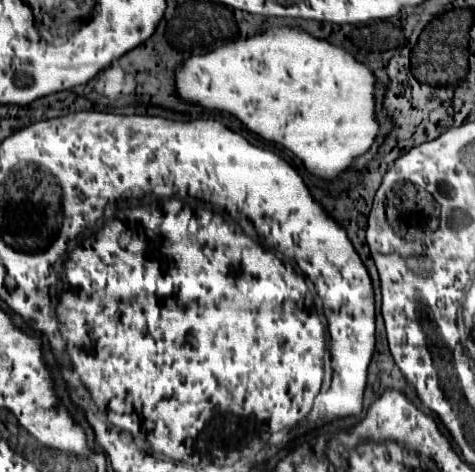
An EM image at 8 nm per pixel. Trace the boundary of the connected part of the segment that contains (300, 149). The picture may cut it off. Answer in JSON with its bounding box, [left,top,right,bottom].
[175,28,379,180]

